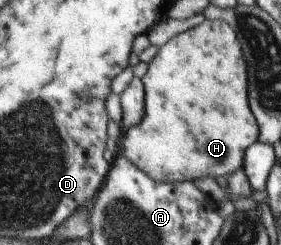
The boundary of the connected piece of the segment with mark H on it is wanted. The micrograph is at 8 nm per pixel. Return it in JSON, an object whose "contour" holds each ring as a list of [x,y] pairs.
{"contour":[[[206,19],[202,24],[190,28],[176,38],[172,38],[168,44],[159,47],[157,55],[148,63],[147,73],[142,78],[145,84],[146,116],[138,126],[125,131],[122,138],[123,146],[119,153],[128,156],[130,162],[134,162],[140,170],[158,182],[196,181],[204,177],[227,178],[232,172],[242,169],[248,149],[260,141],[260,125],[256,120],[255,111],[250,108],[250,102],[248,102],[248,74],[246,74],[248,70],[246,70],[246,60],[242,56],[242,46],[238,40],[242,42],[238,32],[228,22],[221,19]]]}

